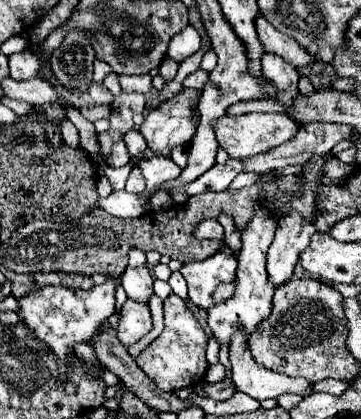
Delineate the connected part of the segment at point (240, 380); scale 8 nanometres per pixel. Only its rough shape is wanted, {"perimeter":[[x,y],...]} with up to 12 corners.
{"perimeter":[[237,333],[231,379],[257,401],[281,393],[309,395],[311,383],[257,365]]}

